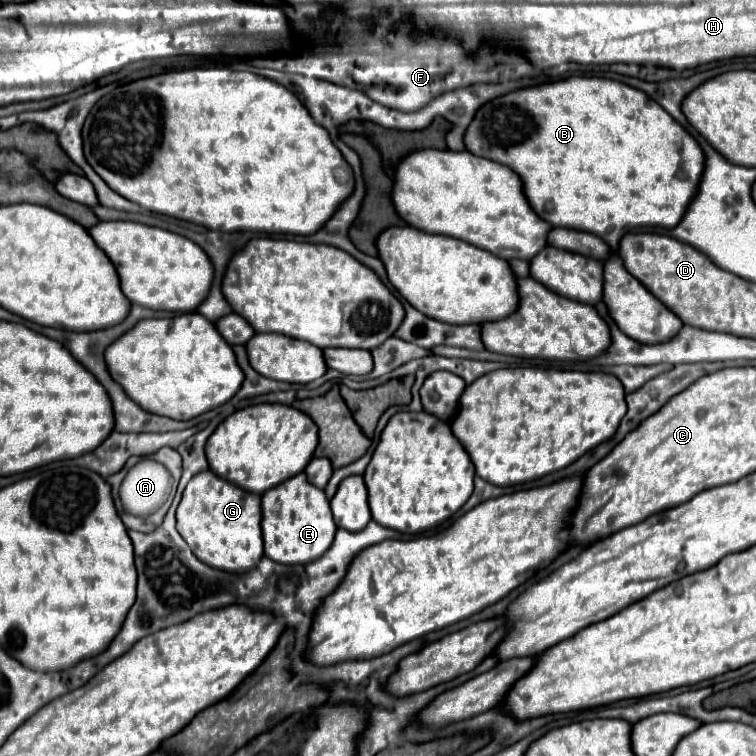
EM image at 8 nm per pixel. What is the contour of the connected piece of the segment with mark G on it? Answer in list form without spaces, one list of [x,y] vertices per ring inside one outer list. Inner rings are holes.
[[[202,471],[190,479],[184,489],[182,501],[176,509],[178,533],[194,549],[194,555],[206,565],[230,571],[246,573],[264,555],[262,551],[261,497],[246,493],[228,481],[222,481],[214,471]]]

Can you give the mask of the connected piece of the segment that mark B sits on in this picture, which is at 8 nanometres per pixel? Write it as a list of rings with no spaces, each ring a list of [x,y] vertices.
[[[568,77],[568,79],[562,79],[562,81],[544,83],[544,85],[536,85],[536,87],[526,87],[526,89],[518,89],[518,91],[500,95],[500,97],[496,97],[492,101],[484,103],[476,111],[472,123],[468,125],[468,129],[464,133],[464,145],[466,145],[466,151],[470,151],[472,155],[492,159],[496,163],[502,163],[502,165],[510,167],[520,177],[522,187],[524,187],[524,195],[526,195],[528,203],[530,203],[530,207],[534,209],[534,213],[540,219],[544,219],[552,227],[568,227],[568,229],[576,229],[576,231],[594,233],[600,239],[604,239],[612,251],[616,251],[620,239],[634,227],[666,227],[666,229],[676,227],[680,223],[680,217],[684,215],[688,203],[696,195],[698,181],[700,181],[700,175],[704,171],[704,153],[702,153],[702,149],[682,129],[682,125],[678,121],[674,121],[644,91],[634,89],[630,85],[624,85],[620,81],[602,79],[602,77]]]

